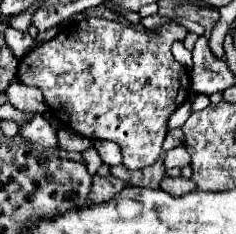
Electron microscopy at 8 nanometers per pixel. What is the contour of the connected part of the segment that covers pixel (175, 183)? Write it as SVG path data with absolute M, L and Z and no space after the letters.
M164 176L162 178L162 182L160 182L160 188L162 190L166 190L168 194L172 194L172 196L182 196L182 194L186 194L186 192L192 192L192 190L196 190L196 186L194 186L194 182L192 180L188 180L188 178L170 178L170 176Z

